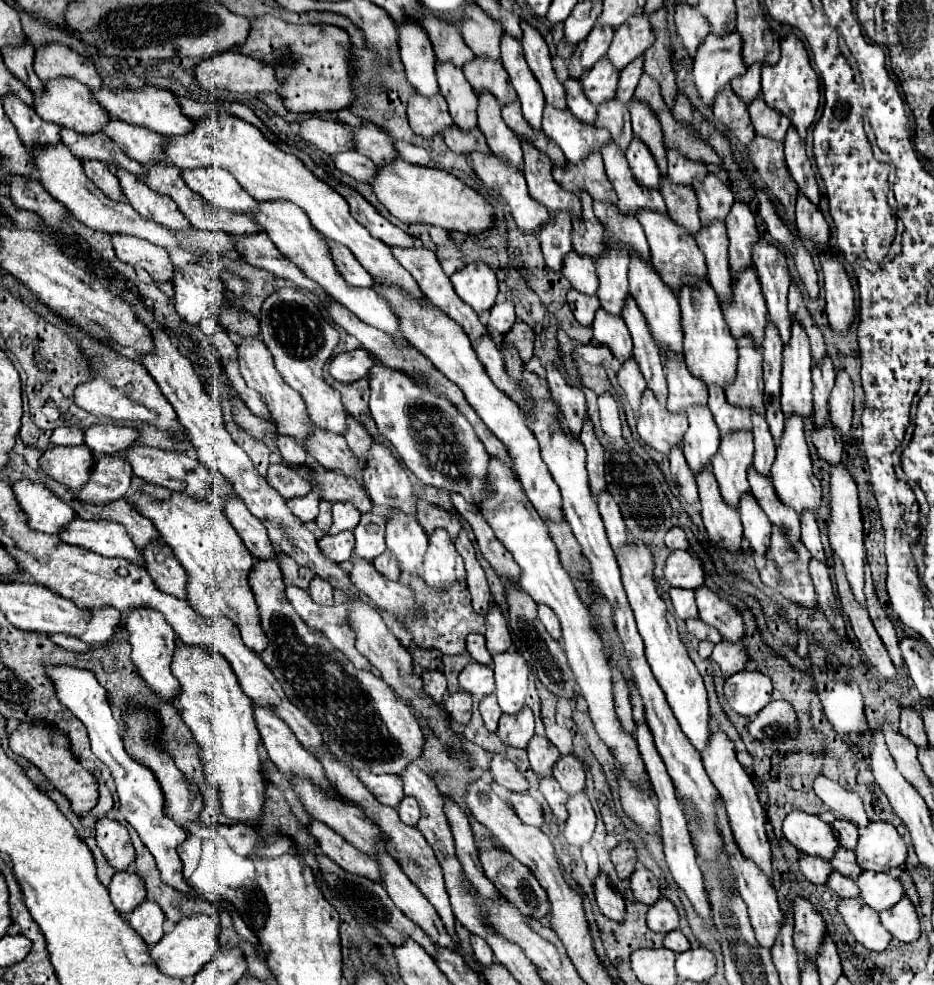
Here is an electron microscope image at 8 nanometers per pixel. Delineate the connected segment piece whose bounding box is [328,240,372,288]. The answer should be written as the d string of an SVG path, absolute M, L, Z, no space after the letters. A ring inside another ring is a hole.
M328 240L328 246L332 250L332 258L334 264L338 268L338 272L342 274L342 278L352 284L352 286L372 286L372 276L364 270L364 266L350 254L350 250L346 246L338 246L336 242Z

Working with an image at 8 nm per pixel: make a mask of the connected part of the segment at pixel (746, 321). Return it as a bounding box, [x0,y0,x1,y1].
[724,272,768,350]

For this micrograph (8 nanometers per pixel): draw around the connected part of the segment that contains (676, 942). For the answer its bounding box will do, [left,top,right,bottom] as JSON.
[664,930,690,954]

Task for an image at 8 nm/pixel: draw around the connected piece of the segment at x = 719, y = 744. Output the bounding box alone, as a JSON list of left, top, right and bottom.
[702,732,772,880]

